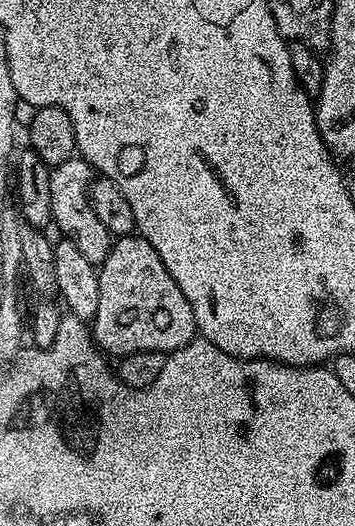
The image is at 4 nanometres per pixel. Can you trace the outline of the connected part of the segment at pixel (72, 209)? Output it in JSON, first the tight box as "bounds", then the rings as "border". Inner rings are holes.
{"bounds":[49,156,113,268],"border":[[[78,156],[65,160],[65,164],[51,167],[49,176],[49,189],[53,200],[51,221],[54,229],[59,229],[58,233],[62,237],[73,240],[73,244],[77,244],[79,251],[85,255],[85,260],[89,260],[89,264],[98,268],[109,256],[113,235],[107,231],[105,224],[101,224],[101,220],[97,220],[97,215],[93,212],[93,204],[89,200],[92,181],[91,165]]]}

